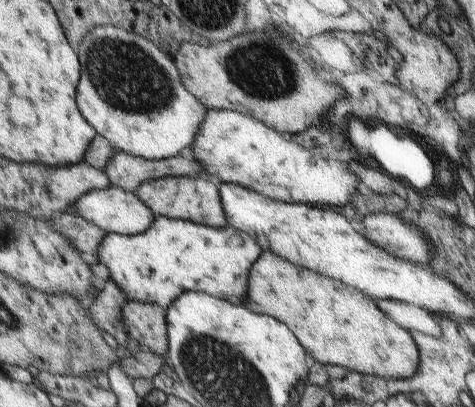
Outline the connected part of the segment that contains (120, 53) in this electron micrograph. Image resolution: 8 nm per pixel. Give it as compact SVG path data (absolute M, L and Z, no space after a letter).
M98 26L82 40L78 53L82 72L78 84L78 107L86 121L108 138L115 152L145 160L163 160L192 145L206 116L206 109L184 87L174 61L150 40L124 28Z

